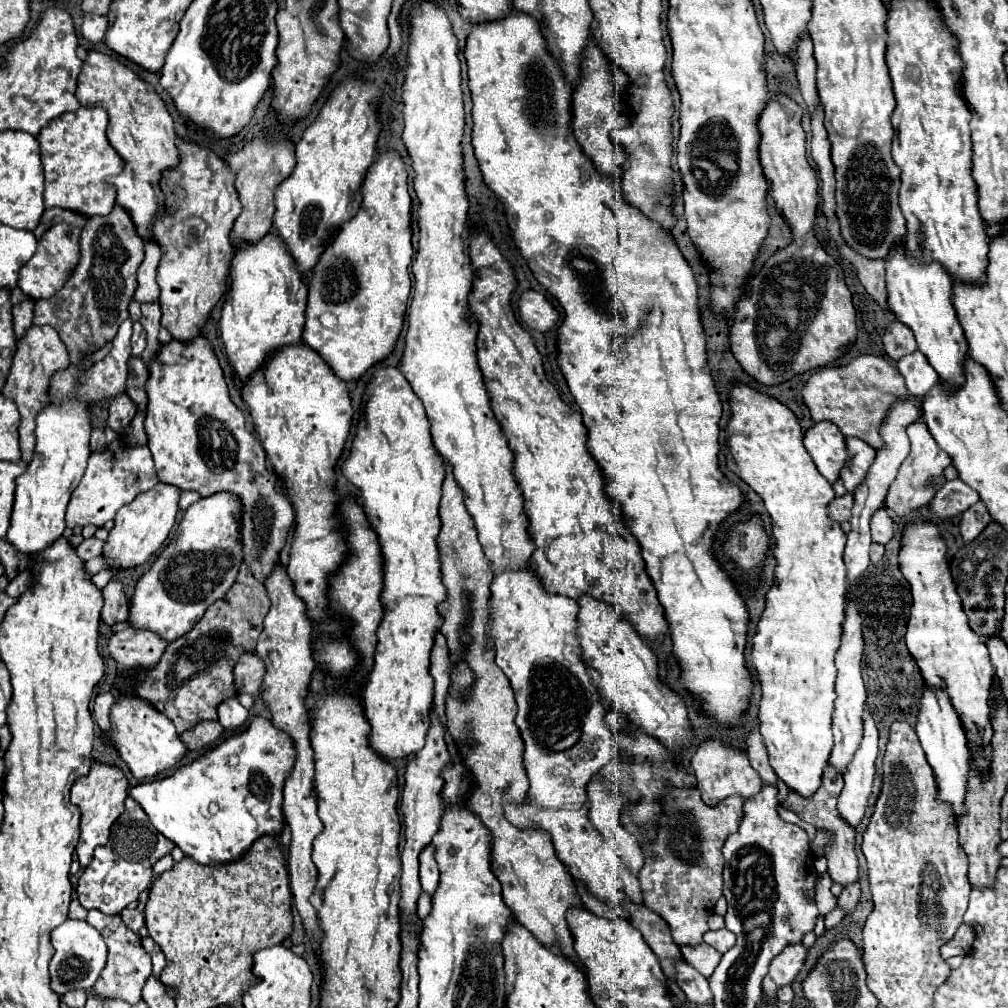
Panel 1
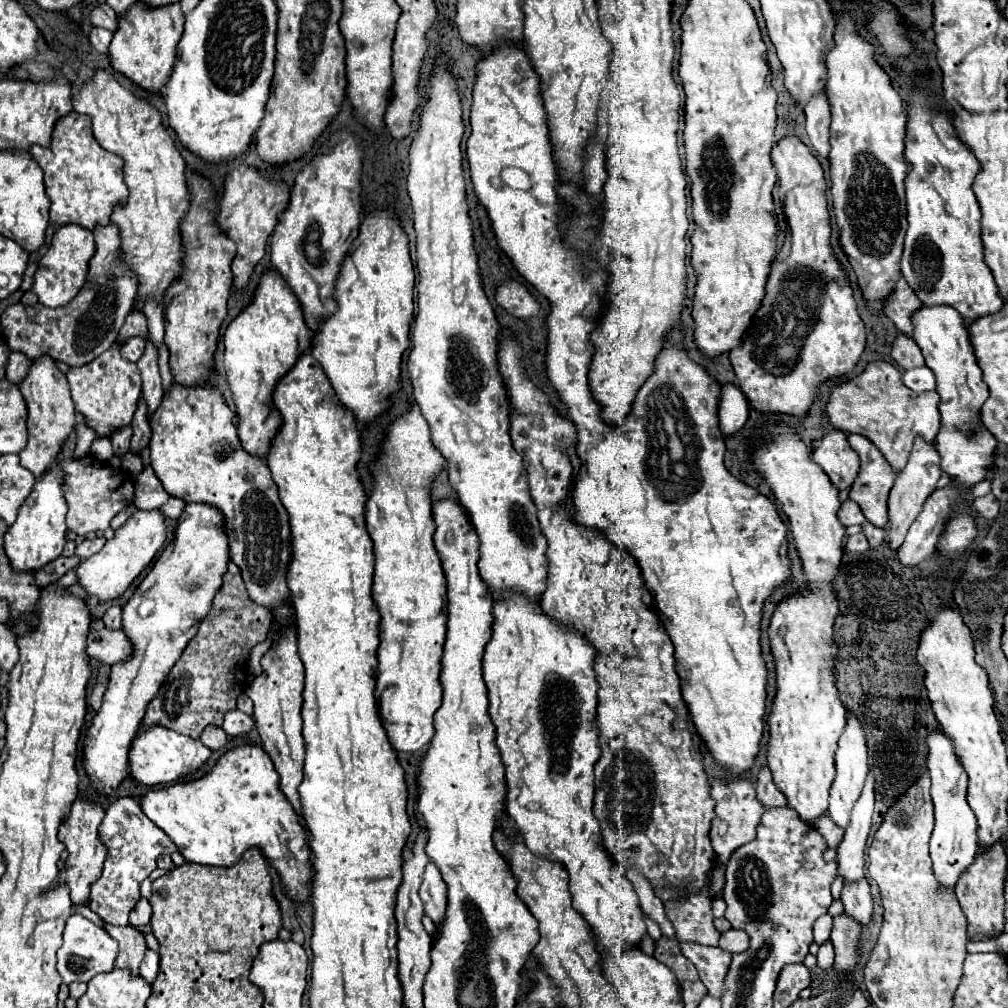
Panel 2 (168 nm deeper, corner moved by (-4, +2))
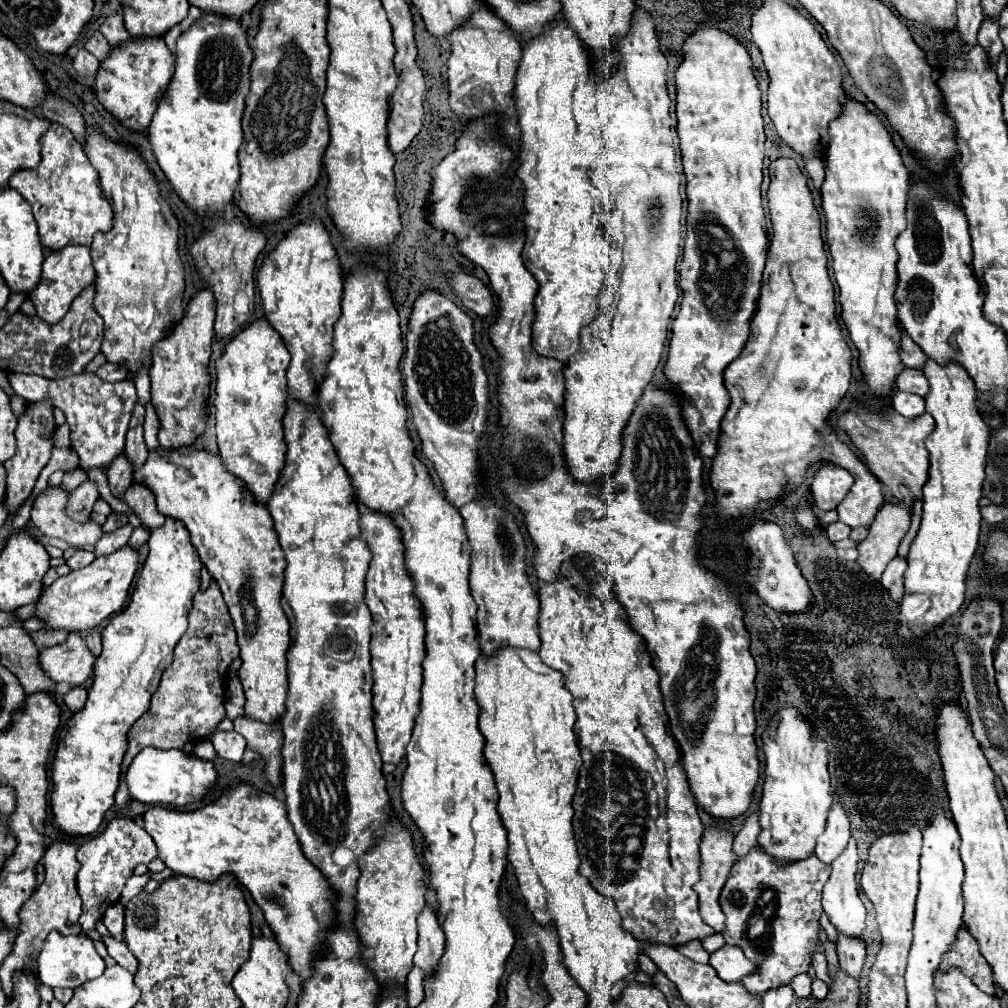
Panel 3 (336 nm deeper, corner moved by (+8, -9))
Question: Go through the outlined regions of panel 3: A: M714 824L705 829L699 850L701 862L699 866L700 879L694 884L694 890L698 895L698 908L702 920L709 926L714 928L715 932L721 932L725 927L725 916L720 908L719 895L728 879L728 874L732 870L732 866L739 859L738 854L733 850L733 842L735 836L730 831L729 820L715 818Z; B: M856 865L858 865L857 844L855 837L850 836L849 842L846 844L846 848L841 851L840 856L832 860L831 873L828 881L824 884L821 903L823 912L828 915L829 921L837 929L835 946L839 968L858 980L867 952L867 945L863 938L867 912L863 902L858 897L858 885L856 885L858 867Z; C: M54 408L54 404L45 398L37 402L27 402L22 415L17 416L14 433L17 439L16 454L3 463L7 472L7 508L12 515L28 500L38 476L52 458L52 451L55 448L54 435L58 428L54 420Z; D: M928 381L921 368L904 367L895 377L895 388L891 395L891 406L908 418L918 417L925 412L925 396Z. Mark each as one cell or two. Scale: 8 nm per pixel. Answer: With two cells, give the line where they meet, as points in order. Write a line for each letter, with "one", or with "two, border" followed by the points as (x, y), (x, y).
A: one
B: two, border (837, 932), (840, 931), (843, 934), (862, 938)
C: one
D: two, border (894, 390), (915, 392), (924, 398)

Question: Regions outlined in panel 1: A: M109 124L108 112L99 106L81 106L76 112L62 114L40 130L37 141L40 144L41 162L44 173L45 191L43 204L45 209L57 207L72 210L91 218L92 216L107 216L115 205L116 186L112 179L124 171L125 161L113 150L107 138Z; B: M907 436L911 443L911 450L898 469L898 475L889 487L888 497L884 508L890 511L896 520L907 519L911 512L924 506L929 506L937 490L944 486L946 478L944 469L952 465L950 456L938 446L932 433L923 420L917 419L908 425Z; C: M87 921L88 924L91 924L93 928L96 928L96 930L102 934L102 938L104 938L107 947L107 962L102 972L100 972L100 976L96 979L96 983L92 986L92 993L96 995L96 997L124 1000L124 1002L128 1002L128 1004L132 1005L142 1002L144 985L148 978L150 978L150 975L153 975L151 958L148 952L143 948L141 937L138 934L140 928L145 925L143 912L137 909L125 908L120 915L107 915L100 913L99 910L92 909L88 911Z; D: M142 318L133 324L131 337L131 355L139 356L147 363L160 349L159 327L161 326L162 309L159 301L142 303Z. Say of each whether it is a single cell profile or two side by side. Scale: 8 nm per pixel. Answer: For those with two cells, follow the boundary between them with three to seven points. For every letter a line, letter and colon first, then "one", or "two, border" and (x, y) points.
A: one
B: one
C: two, border (120, 915), (121, 920), (137, 933)
D: two, border (141, 321), (146, 337), (146, 346), (141, 352), (141, 356)

